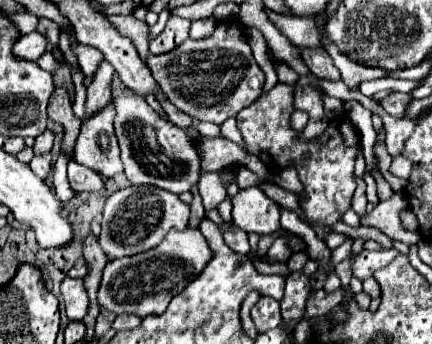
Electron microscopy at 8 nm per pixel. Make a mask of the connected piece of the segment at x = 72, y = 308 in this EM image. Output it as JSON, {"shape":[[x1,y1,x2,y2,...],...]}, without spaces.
{"shape":[[65,277,65,281,61,283,61,295,65,299,67,317,71,321,81,321,87,315,87,309,89,309,89,297,87,297,83,279]]}

